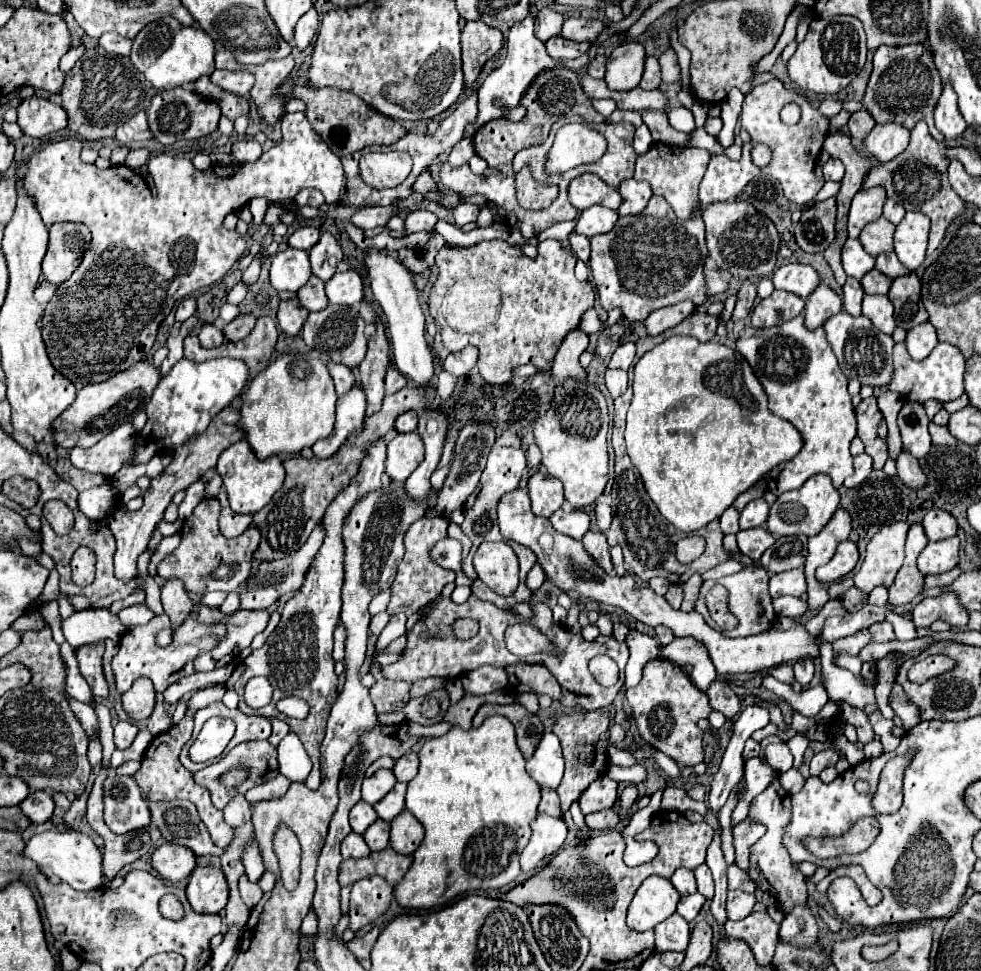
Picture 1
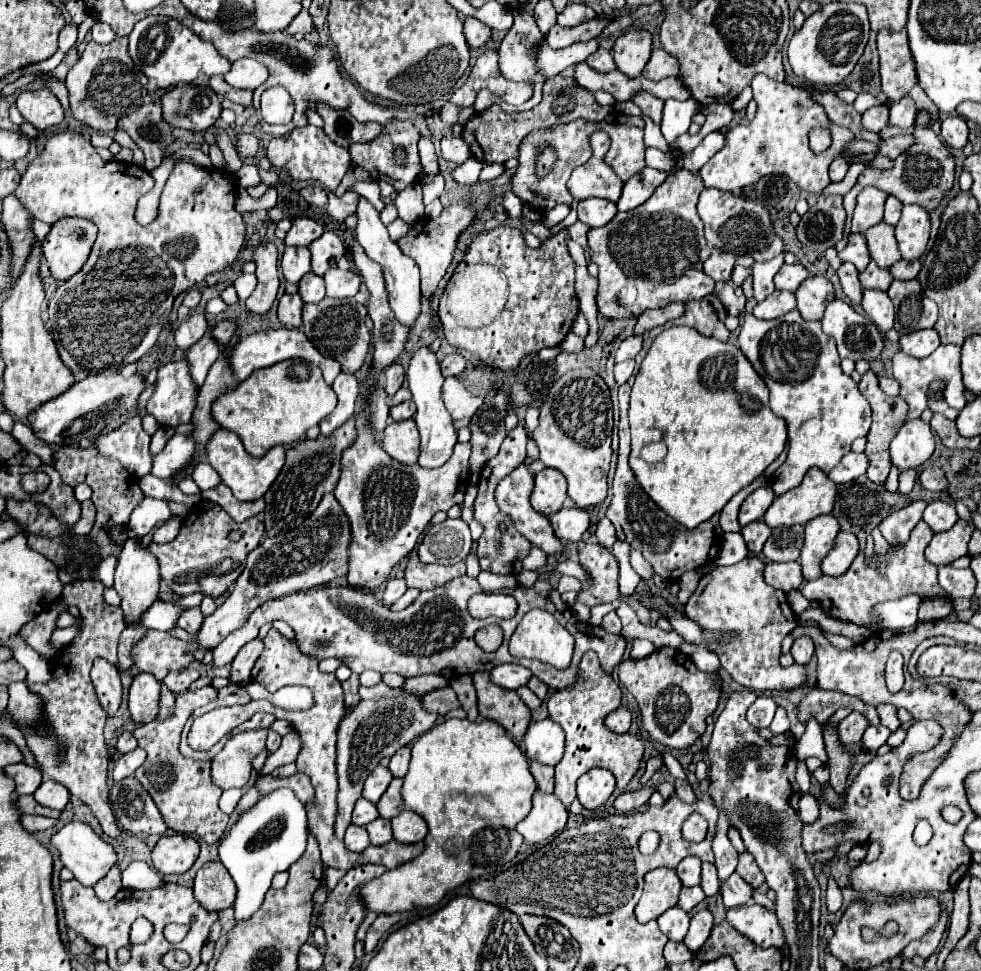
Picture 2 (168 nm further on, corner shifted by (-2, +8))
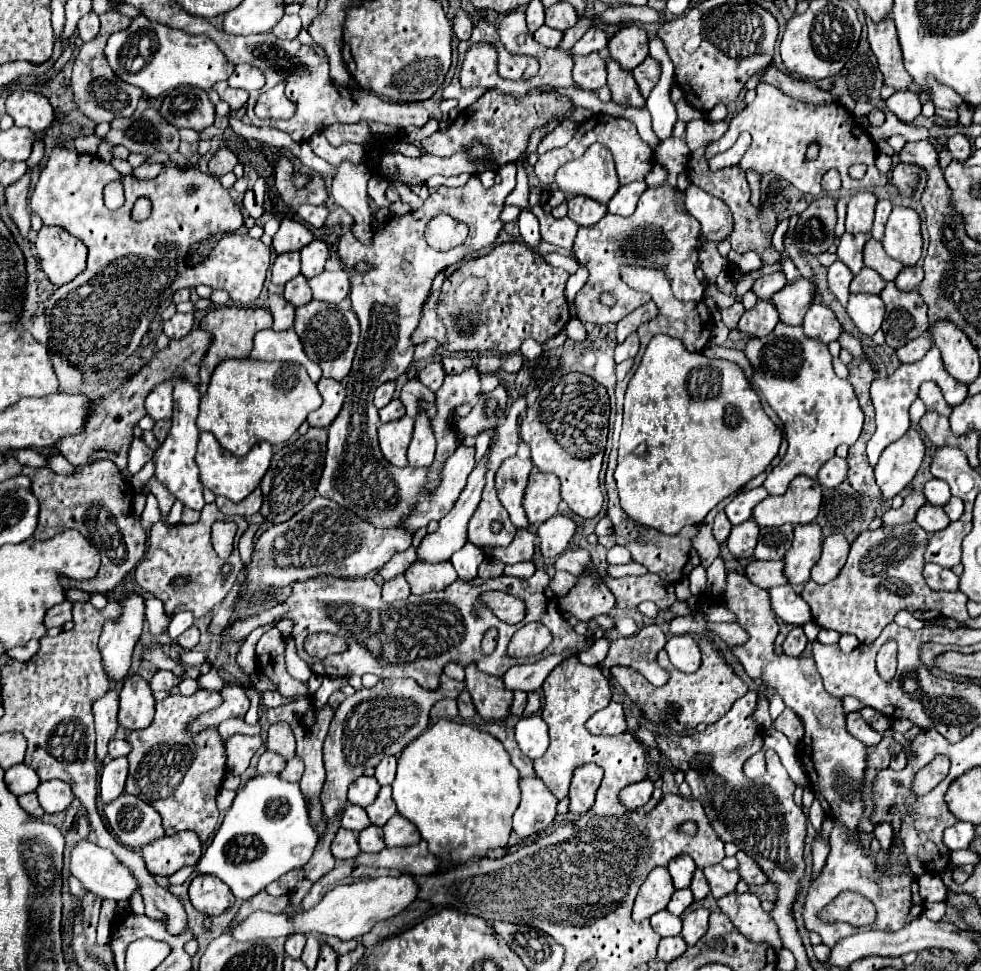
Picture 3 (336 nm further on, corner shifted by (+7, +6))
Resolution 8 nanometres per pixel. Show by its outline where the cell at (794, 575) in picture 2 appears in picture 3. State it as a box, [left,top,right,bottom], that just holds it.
[745,561,787,589]

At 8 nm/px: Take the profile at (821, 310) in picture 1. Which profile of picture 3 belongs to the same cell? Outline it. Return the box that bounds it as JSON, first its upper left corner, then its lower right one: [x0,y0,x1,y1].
[775,279,815,325]

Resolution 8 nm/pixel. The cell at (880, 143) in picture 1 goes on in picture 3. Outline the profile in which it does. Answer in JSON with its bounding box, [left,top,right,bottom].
[887,91,921,123]

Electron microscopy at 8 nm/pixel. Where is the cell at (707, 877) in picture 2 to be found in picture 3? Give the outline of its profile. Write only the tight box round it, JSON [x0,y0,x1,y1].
[689,869,709,901]

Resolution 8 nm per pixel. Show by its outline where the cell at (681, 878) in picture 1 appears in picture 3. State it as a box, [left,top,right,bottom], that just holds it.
[669,855,697,889]

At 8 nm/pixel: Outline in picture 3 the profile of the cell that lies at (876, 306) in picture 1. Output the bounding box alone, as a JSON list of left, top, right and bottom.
[847,295,885,337]

